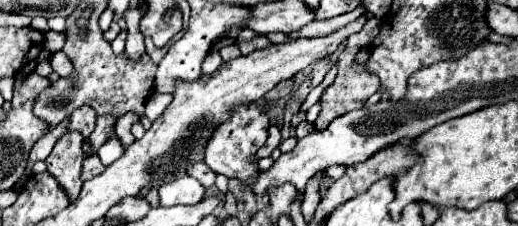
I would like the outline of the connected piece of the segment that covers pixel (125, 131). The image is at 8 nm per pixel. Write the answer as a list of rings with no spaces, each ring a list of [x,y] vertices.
[[[125,113],[125,115],[121,115],[121,119],[117,119],[117,125],[115,125],[115,135],[121,139],[121,143],[125,145],[125,147],[129,147],[133,141],[135,141],[135,137],[131,135],[131,125],[133,123],[137,123],[139,121],[139,115],[137,113]]]

